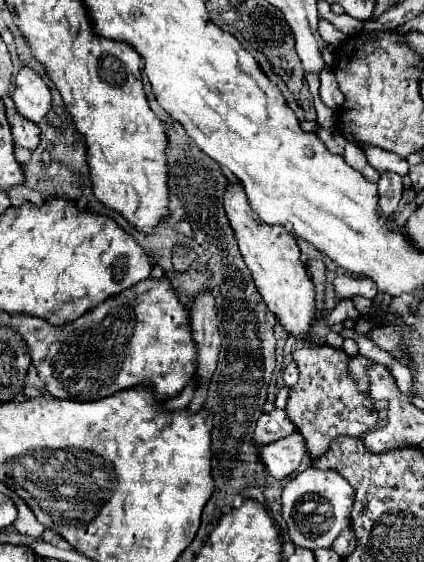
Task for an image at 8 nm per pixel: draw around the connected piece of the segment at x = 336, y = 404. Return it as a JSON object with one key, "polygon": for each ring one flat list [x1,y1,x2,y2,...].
{"polygon":[[310,343,304,349,292,353,298,365,300,379,288,395,288,417,296,423,306,441,306,449,312,457,320,457,330,447,334,437,360,437,372,431,378,423,378,411,374,411,374,399,358,389,358,381,348,375,350,357,342,347,330,347,326,343]]}

